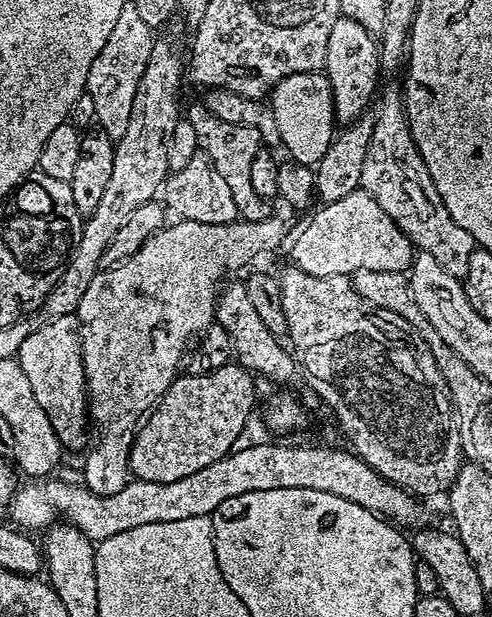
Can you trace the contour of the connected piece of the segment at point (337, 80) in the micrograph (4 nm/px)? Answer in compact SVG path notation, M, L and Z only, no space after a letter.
M341 16L332 25L323 72L329 77L329 87L333 90L333 113L338 123L354 122L365 110L370 109L369 101L372 98L374 101L379 90L380 52L378 47L378 39L369 34L367 28L363 28L363 24L357 24L355 20Z

